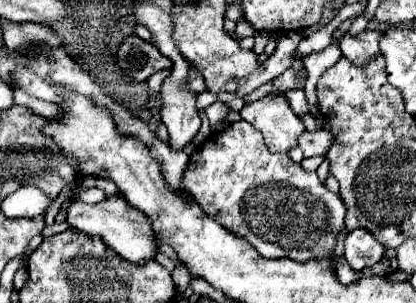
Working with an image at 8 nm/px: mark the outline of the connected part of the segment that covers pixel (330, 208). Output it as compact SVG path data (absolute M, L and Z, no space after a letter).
M244 119L212 133L198 149L194 149L188 171L184 173L184 189L194 195L198 205L212 219L216 219L230 233L244 237L266 259L288 257L294 261L310 261L330 257L336 245L336 237L344 227L346 207L342 199L328 191L316 173L304 171L302 165L294 163L286 153L272 155L264 147L260 133L256 133L254 127Z

